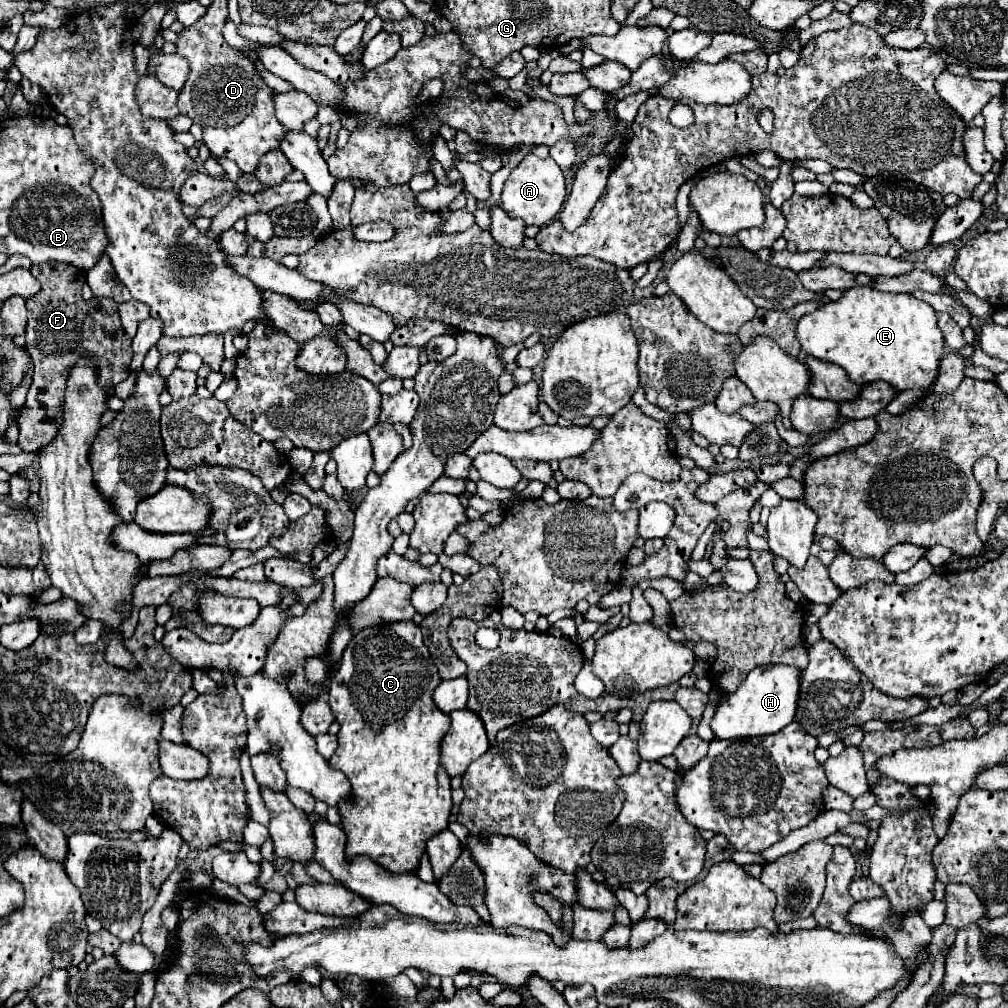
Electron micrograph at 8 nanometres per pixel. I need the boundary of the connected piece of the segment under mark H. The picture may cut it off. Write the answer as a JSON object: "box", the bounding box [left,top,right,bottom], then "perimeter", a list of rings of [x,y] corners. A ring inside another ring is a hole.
{"box":[709,665,799,739],"perimeter":[[[783,665],[757,667],[747,675],[747,679],[739,685],[735,693],[729,693],[721,699],[709,727],[717,739],[771,735],[795,719],[797,699],[799,699],[799,671]]]}

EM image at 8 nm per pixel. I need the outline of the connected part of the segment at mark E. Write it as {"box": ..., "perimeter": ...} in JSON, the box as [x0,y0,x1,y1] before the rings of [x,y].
{"box":[797,287,945,391],"perimeter":[[[851,287],[837,301],[829,301],[817,311],[799,319],[797,339],[805,355],[843,367],[851,381],[859,385],[887,381],[897,391],[933,385],[945,347],[945,339],[937,327],[937,315],[931,305],[915,299],[913,295],[883,293],[873,287]]]}

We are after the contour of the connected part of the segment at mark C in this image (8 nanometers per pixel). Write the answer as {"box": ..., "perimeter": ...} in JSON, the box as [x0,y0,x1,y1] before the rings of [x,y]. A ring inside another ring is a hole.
{"box":[329,621,453,875],"perimeter":[[[413,621],[387,623],[387,627],[369,627],[367,631],[361,631],[357,637],[353,637],[351,645],[345,647],[343,657],[341,657],[341,661],[339,661],[335,673],[331,675],[331,681],[329,681],[329,705],[331,705],[331,711],[333,711],[335,719],[337,719],[337,723],[341,725],[341,729],[337,733],[339,747],[337,747],[335,755],[329,759],[329,767],[337,769],[337,771],[343,771],[345,777],[349,779],[349,783],[351,783],[351,799],[339,801],[339,807],[337,807],[339,817],[341,817],[341,827],[343,827],[343,831],[347,835],[345,855],[347,855],[349,861],[353,857],[357,857],[357,855],[365,855],[365,857],[369,857],[371,861],[375,861],[377,865],[381,865],[383,869],[395,873],[395,875],[413,873],[419,867],[419,861],[421,861],[421,855],[425,853],[427,841],[447,829],[451,807],[453,807],[453,803],[451,803],[451,785],[449,785],[451,777],[447,775],[447,771],[443,771],[443,767],[439,763],[439,747],[441,747],[443,735],[451,727],[451,719],[449,719],[449,715],[441,713],[433,705],[433,691],[435,691],[435,687],[439,683],[441,683],[441,677],[437,673],[437,667],[431,663],[431,655],[429,655],[427,647],[423,645],[419,625],[415,625]]]}

